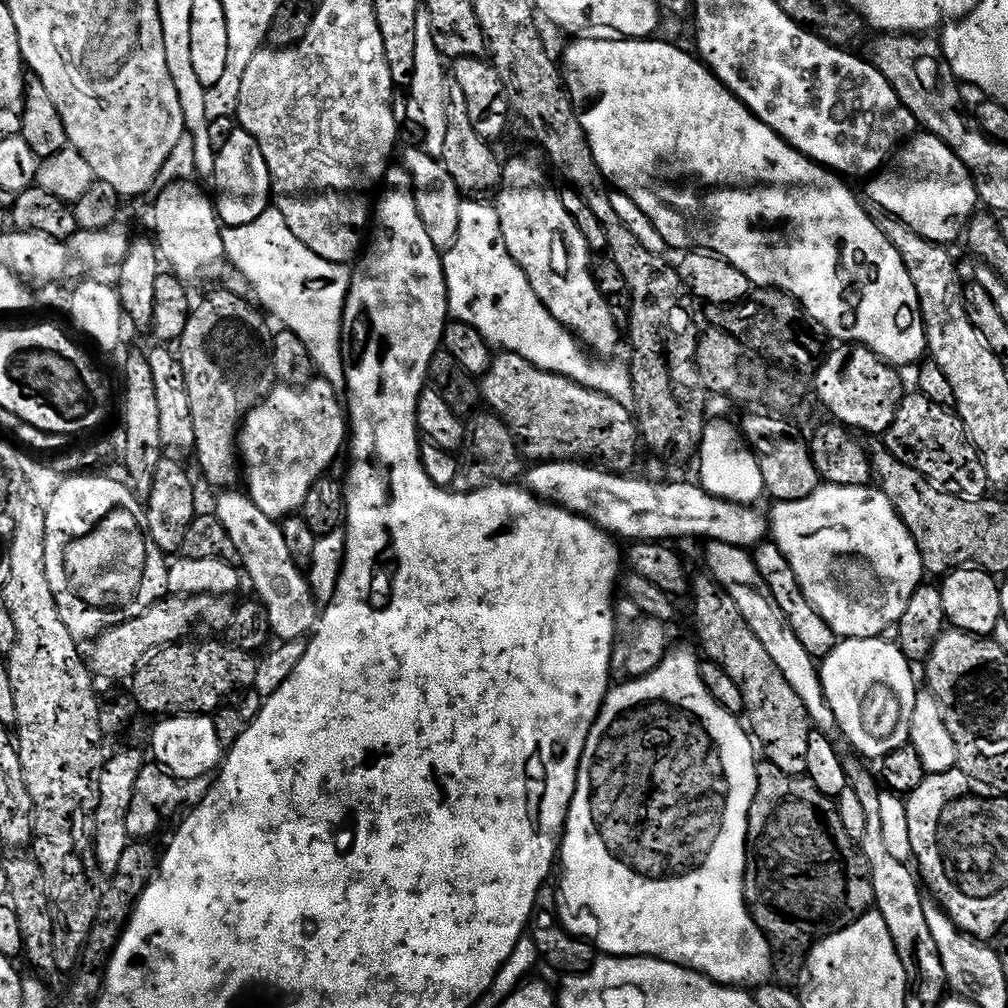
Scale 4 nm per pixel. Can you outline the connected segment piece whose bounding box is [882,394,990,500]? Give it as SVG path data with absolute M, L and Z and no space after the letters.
M919 394L905 395L898 406L898 414L887 432L883 433L882 443L894 458L898 458L906 466L918 470L937 488L945 489L963 500L983 500L989 495L990 485L986 478L986 470L980 461L980 453L968 439L968 431L960 421L955 411L938 406L930 402L930 398Z

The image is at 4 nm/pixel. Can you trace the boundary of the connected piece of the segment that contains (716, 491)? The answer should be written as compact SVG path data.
M709 419L704 426L704 433L700 439L698 449L698 461L700 460L700 477L698 483L701 488L705 488L712 496L717 496L719 500L728 500L731 504L742 504L745 506L755 505L759 496L765 495L764 483L762 482L762 470L758 466L758 458L748 446L744 438L743 431L736 428L728 420Z

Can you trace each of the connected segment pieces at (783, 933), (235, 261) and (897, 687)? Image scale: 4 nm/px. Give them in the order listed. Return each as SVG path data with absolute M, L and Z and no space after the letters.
M767 762L756 765L756 792L772 794L772 808L766 822L754 822L754 830L746 830L748 861L744 871L744 903L752 914L752 923L764 931L772 951L772 974L777 984L790 986L796 966L806 966L812 947L827 936L850 927L858 918L873 911L872 875L857 841L846 834L835 803L804 776L782 774L778 766Z
M274 206L246 226L224 228L222 242L227 263L245 276L251 295L260 299L259 307L269 317L277 316L287 331L306 342L315 371L334 386L337 394L343 393L344 303L352 285L353 269L347 264L326 262L310 246L302 246Z
M888 638L841 639L836 649L823 657L819 669L827 711L862 755L882 758L909 743L918 695L912 668L899 643L891 644Z

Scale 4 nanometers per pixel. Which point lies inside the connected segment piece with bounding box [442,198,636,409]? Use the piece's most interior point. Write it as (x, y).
(486, 289)

